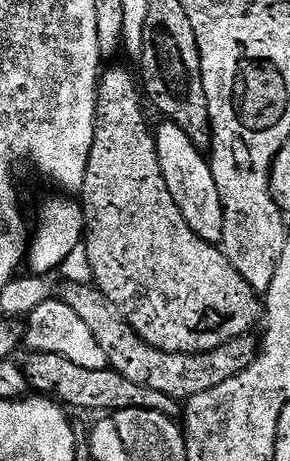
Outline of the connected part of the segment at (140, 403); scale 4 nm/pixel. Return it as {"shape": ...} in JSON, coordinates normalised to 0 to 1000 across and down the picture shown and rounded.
{"shape":[[[103,759],[90,770],[86,781],[69,781],[66,794],[103,842],[131,859],[193,866],[228,885],[269,883],[279,892],[348,892],[334,896],[400,896],[424,887],[521,887],[579,902],[600,898],[600,866],[562,852],[534,852],[534,844],[466,835],[466,826],[438,826],[438,818],[424,818],[407,805],[366,800],[359,794],[348,798],[338,792],[286,798],[190,766]]]}

